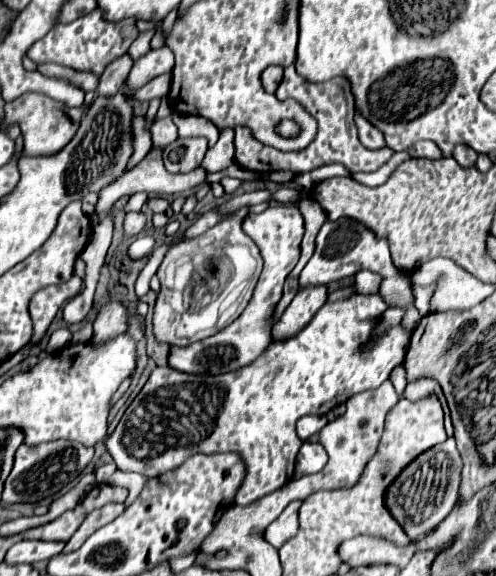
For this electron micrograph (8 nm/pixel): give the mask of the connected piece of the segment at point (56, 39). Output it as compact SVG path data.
M96 8L94 12L74 20L70 24L54 26L44 38L36 40L30 46L28 56L36 64L56 62L62 66L70 66L74 70L90 70L96 76L100 76L112 60L116 60L124 52L128 52L128 48L136 40L136 36L138 36L138 28L136 28L134 18L124 18L120 22L106 22L102 18L102 12Z

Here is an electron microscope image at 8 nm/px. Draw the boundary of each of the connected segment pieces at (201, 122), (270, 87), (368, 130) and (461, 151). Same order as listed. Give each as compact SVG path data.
M174 112L174 124L178 128L178 136L204 136L208 138L208 144L214 146L218 140L216 126L200 116L182 116Z
M268 66L266 72L262 74L262 84L264 84L264 90L268 94L276 92L276 88L278 88L278 84L282 80L282 70L284 68L280 68L280 66Z
M356 112L356 126L358 126L358 136L360 136L360 142L366 146L366 148L382 148L384 146L384 136L380 134L378 128L372 128L370 122L364 122L364 118L360 118L360 112Z
M460 144L453 150L453 157L464 168L475 166L478 154L472 148Z

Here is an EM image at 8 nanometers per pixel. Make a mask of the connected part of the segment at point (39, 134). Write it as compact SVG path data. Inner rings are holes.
M26 92L20 98L8 102L4 106L4 130L10 130L14 124L20 126L22 138L24 138L24 154L26 156L48 156L56 154L66 146L66 142L72 140L74 132L78 130L80 118L82 118L82 108L68 108L62 106L62 102L48 98L42 92Z

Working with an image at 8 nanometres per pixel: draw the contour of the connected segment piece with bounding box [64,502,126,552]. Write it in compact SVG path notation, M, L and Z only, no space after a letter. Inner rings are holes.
M110 502L108 506L102 506L94 512L90 512L90 516L86 516L86 520L80 524L80 528L74 532L74 536L66 542L64 546L64 552L72 552L72 550L78 550L86 540L88 536L98 530L100 526L106 526L108 522L112 522L114 518L118 518L118 514L122 514L126 510L126 504L116 504L116 502Z

